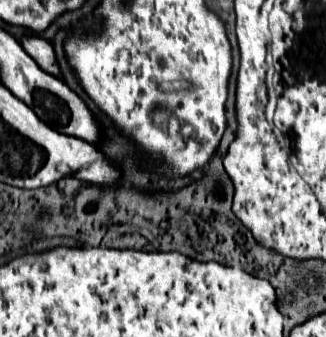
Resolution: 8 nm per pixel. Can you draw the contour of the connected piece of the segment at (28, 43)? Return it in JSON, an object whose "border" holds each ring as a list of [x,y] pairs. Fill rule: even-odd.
{"border":[[[22,36],[20,38],[20,44],[36,60],[36,64],[40,68],[48,70],[50,74],[60,76],[60,70],[58,70],[56,58],[54,58],[54,50],[52,50],[52,46],[50,46],[48,40],[44,40],[40,36]]]}

